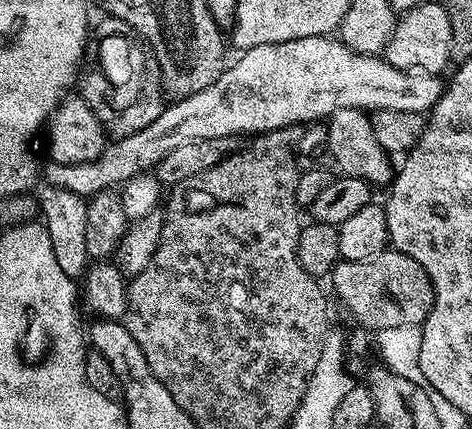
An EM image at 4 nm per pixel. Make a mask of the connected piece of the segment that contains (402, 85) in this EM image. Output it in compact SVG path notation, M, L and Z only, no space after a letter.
M327 35L315 37L299 37L293 41L255 45L251 49L240 52L241 59L232 60L221 75L211 85L193 91L186 99L177 99L166 106L147 125L147 129L139 129L139 133L131 133L122 139L113 139L106 146L102 155L88 161L53 161L45 163L43 179L46 184L67 189L84 197L98 195L101 191L124 185L131 177L148 172L160 163L175 145L183 145L183 141L195 141L195 137L204 139L226 139L238 137L243 131L249 133L268 133L280 127L308 125L314 121L324 120L341 107L359 107L366 113L384 111L420 111L428 113L439 101L443 90L443 79L440 74L423 71L400 71L389 62L388 58L375 55L360 55L351 50L340 38Z

